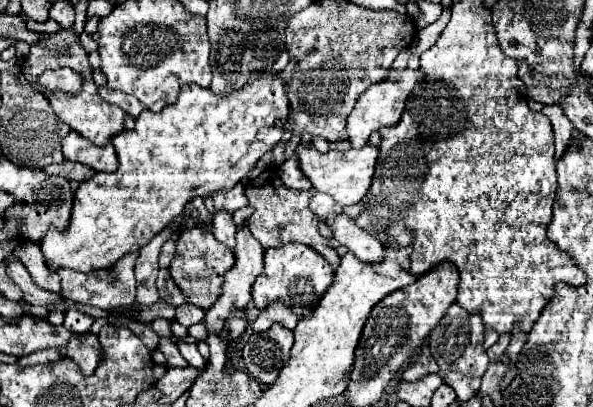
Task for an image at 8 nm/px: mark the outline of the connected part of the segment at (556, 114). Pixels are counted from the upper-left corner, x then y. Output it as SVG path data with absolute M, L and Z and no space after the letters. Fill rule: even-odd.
M542 109L542 113L552 121L552 127L554 127L554 135L556 135L556 161L558 161L564 155L566 147L570 145L570 141L572 141L574 125L570 123L570 119L566 119L562 109Z

